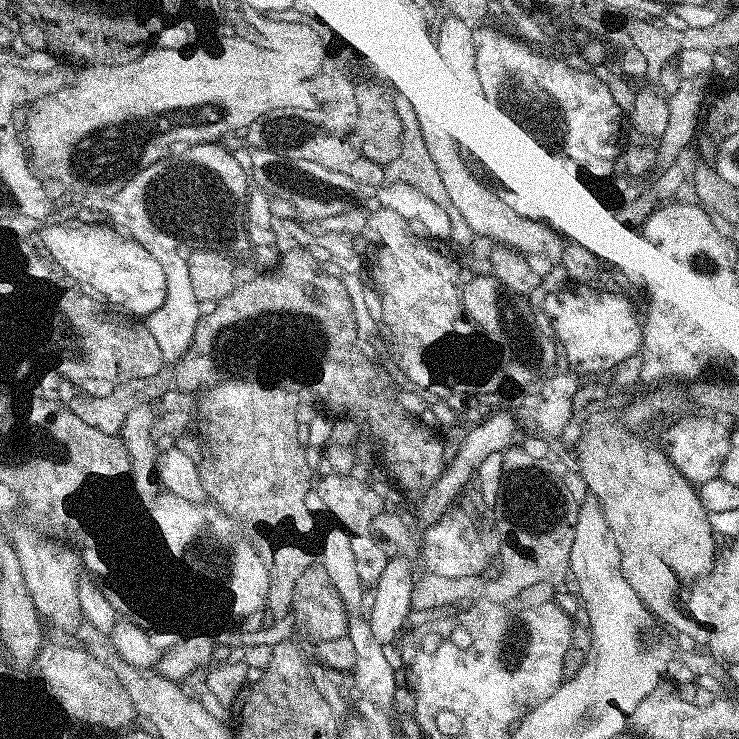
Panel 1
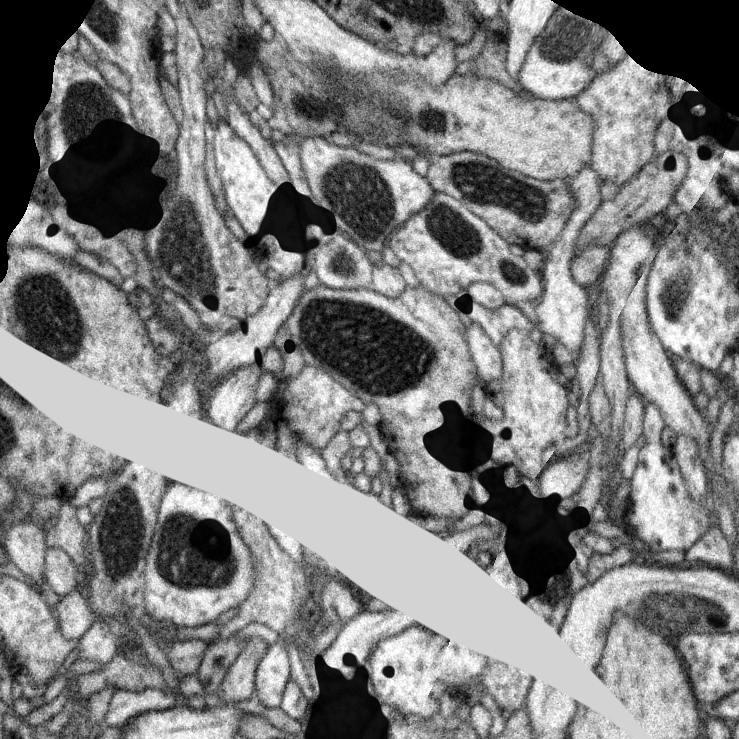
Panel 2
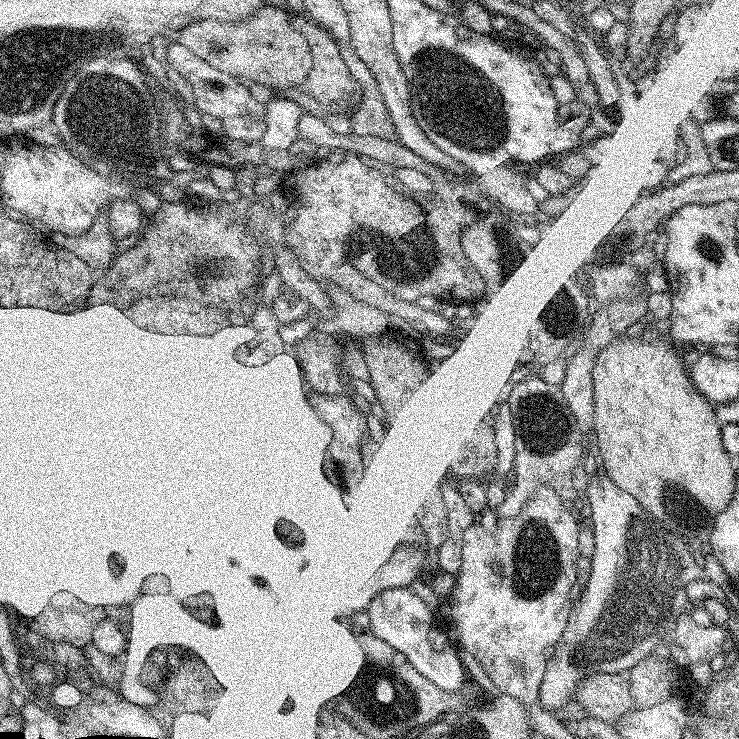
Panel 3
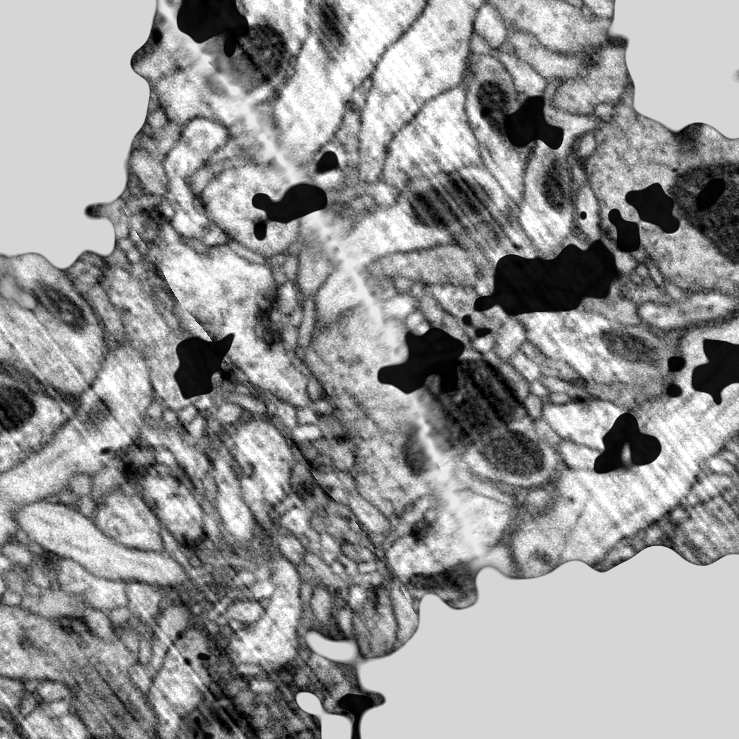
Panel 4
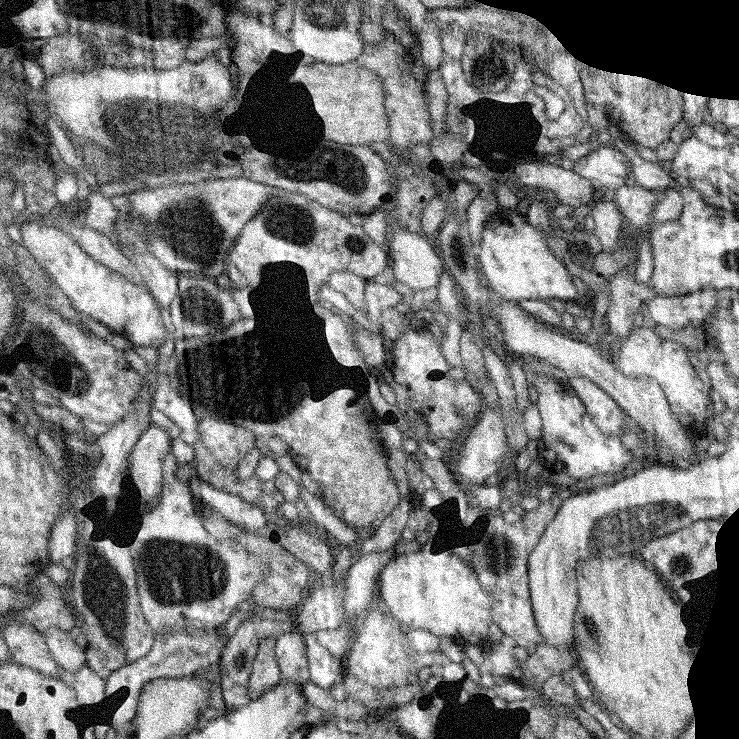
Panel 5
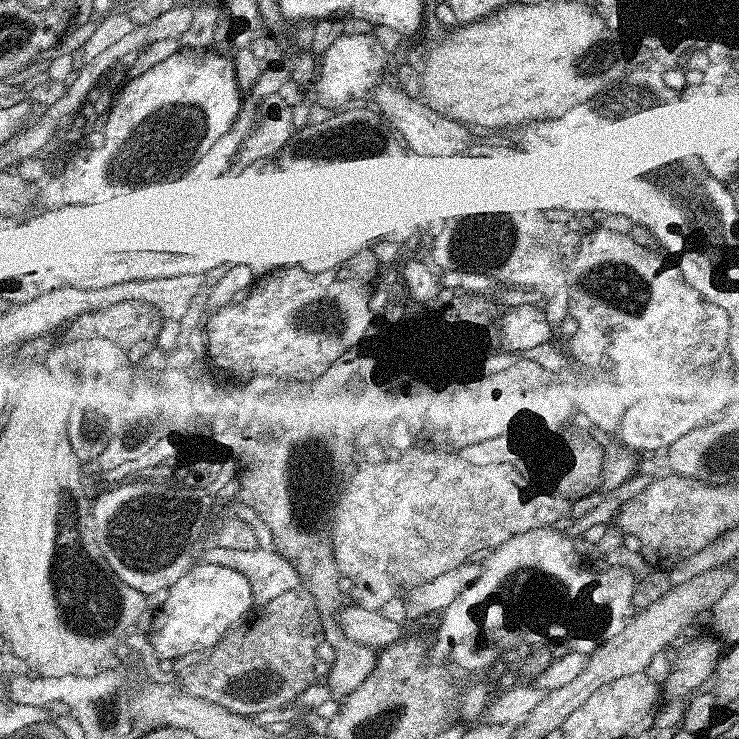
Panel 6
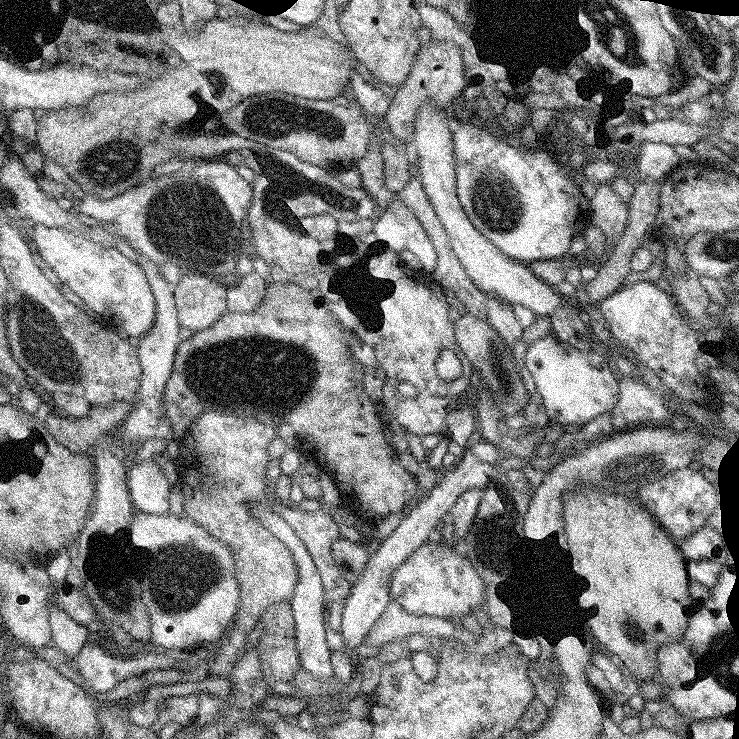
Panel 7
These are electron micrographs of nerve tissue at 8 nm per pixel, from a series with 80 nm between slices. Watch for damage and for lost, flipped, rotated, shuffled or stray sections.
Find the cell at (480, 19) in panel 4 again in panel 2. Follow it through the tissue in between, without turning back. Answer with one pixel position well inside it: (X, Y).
(77, 618)

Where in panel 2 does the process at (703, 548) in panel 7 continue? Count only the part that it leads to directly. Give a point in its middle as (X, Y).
(738, 703)

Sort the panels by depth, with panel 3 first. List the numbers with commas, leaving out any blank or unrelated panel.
3, 6, 1, 7, 2, 5, 4

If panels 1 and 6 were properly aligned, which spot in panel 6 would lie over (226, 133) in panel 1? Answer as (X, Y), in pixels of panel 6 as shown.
(86, 481)

